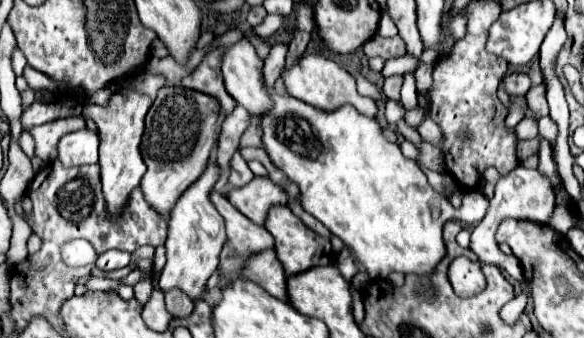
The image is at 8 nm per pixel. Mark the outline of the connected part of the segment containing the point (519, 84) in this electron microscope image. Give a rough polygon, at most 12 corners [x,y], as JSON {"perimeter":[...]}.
{"perimeter":[[528,74],[506,76],[504,86],[512,96],[526,96],[530,90]]}

